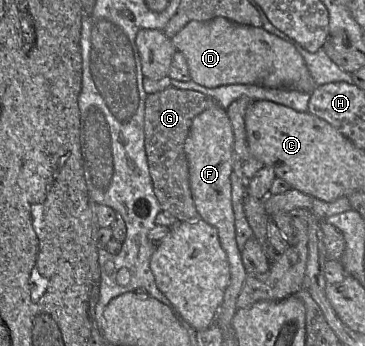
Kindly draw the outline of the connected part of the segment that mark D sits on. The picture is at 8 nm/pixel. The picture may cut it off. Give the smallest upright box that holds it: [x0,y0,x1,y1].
[171,17,317,94]

